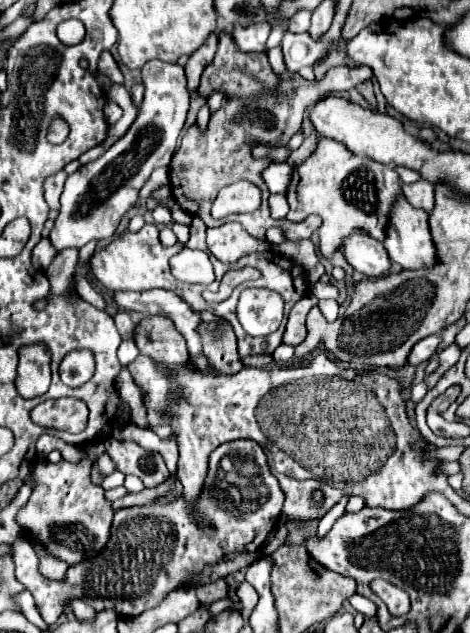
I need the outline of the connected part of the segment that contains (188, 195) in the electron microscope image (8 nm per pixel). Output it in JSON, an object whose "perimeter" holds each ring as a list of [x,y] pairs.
{"perimeter":[[[334,66],[330,68],[324,78],[320,80],[306,80],[298,72],[290,74],[288,80],[282,76],[278,78],[278,86],[274,92],[262,92],[258,98],[228,98],[216,112],[210,114],[208,128],[206,132],[200,132],[198,124],[192,124],[188,132],[182,138],[180,148],[172,156],[170,162],[170,188],[174,200],[186,210],[188,214],[202,218],[202,220],[212,220],[210,218],[210,206],[212,200],[216,198],[218,190],[238,182],[238,180],[248,180],[256,184],[262,190],[262,204],[256,212],[252,214],[240,214],[240,224],[252,234],[252,236],[264,236],[264,232],[270,226],[278,226],[284,230],[288,236],[288,242],[300,242],[308,240],[314,230],[320,226],[320,218],[306,218],[304,222],[286,222],[286,220],[272,220],[270,210],[268,210],[268,186],[262,180],[262,170],[266,168],[270,158],[264,160],[250,160],[250,166],[246,166],[246,154],[240,154],[240,148],[254,146],[254,144],[264,144],[264,146],[286,146],[288,140],[300,130],[304,112],[308,110],[310,104],[314,104],[320,96],[330,94],[330,92],[342,92],[342,90],[352,90],[364,80],[372,78],[372,70],[368,66]]]}

